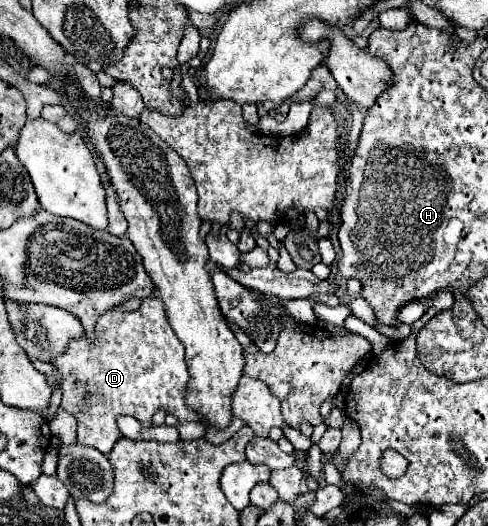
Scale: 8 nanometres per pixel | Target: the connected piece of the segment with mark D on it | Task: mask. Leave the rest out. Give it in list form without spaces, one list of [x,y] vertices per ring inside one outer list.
[[[159,298],[143,300],[135,312],[111,308],[95,324],[95,342],[89,346],[87,338],[73,340],[67,352],[53,360],[53,366],[61,374],[61,406],[77,418],[77,444],[81,446],[109,454],[121,438],[115,424],[119,414],[131,414],[143,424],[151,424],[153,412],[165,408],[165,412],[177,416],[181,422],[197,420],[197,414],[183,402],[189,380],[183,344],[169,328],[165,304]]]

